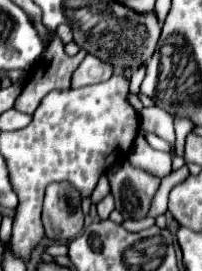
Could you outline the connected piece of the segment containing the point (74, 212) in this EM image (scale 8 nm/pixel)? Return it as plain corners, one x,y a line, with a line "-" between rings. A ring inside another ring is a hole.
53,183
45,191
43,203
45,233
51,243
65,243
83,231
81,199
69,183

